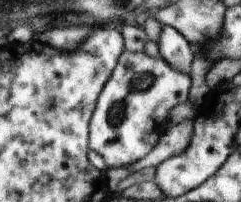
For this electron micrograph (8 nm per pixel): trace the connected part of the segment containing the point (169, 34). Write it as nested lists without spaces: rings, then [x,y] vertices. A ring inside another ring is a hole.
[[[160,21],[160,34],[157,40],[159,56],[183,73],[189,71],[189,64],[193,57],[191,46],[182,38],[179,32]]]

